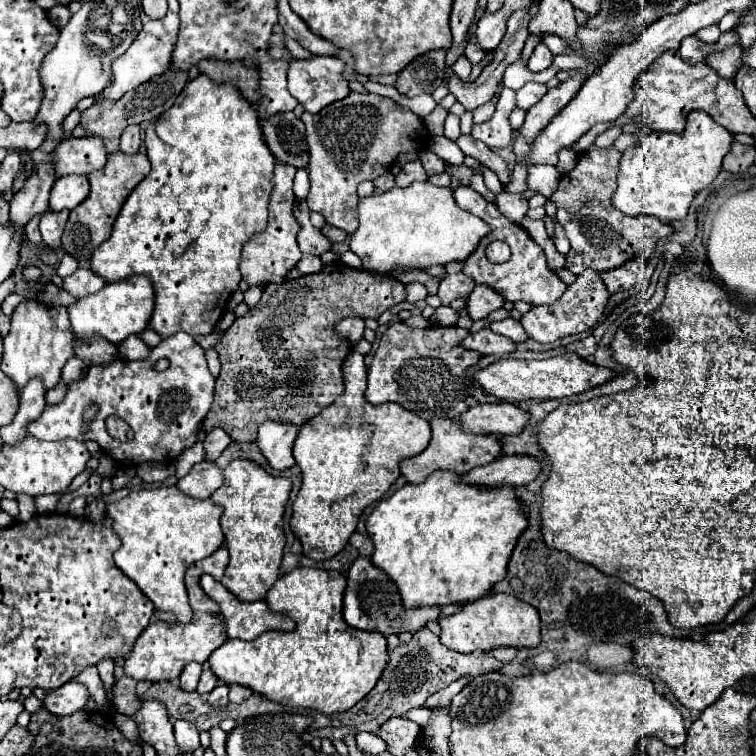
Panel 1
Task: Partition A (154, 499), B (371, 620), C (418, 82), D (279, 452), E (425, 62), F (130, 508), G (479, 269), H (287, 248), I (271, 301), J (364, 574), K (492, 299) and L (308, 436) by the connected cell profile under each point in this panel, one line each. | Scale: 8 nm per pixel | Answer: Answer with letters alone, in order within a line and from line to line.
A F
B J
C E
D
G
H
I
K
L

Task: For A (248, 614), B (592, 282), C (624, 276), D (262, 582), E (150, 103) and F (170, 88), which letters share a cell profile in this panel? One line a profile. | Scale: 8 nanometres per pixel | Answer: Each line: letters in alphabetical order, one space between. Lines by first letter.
A
B
C
D
E F

